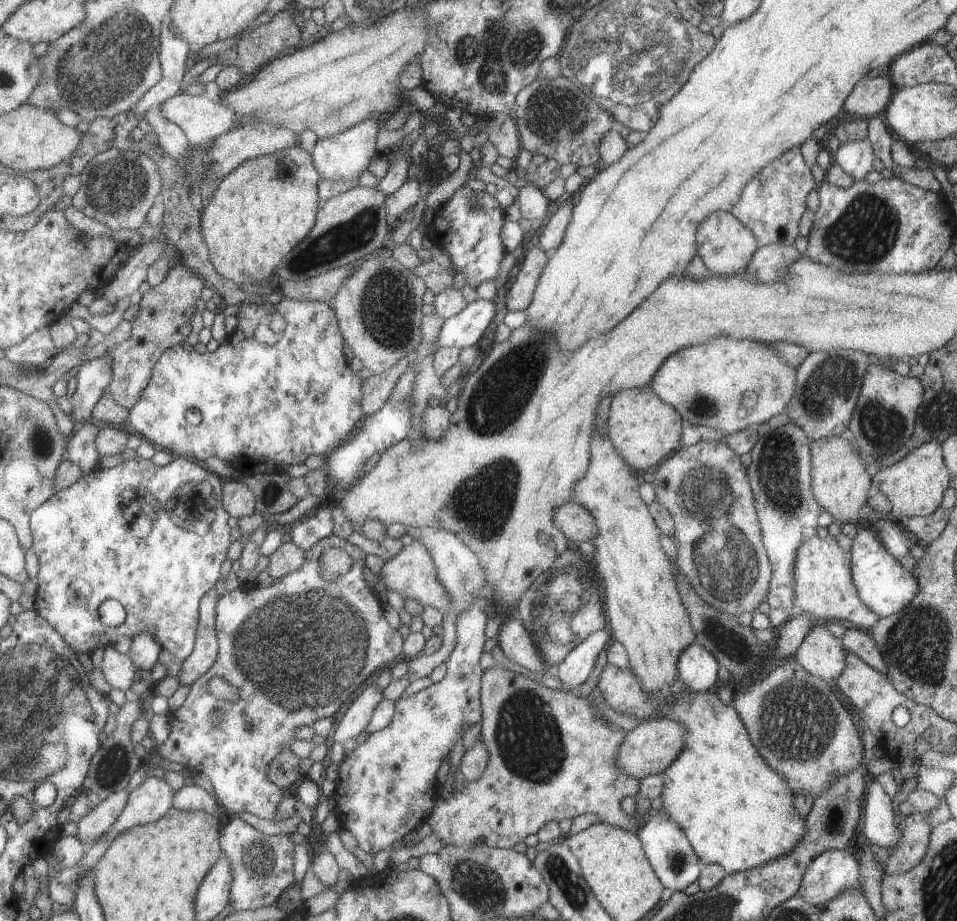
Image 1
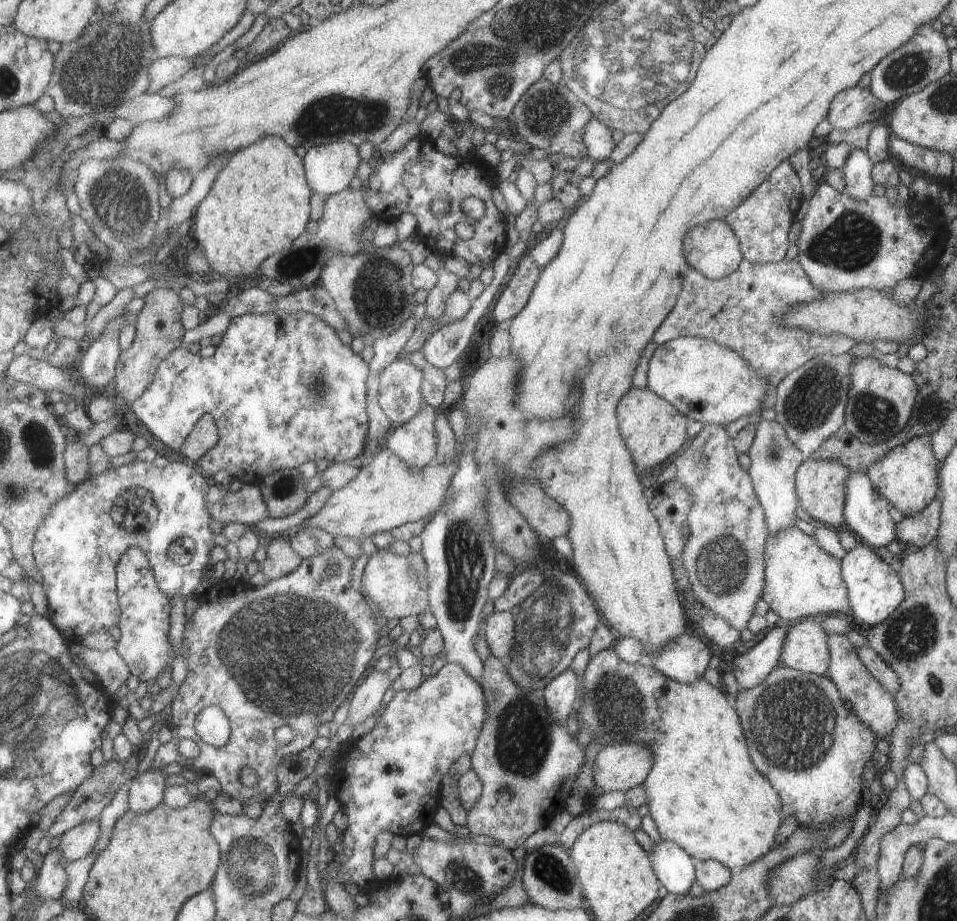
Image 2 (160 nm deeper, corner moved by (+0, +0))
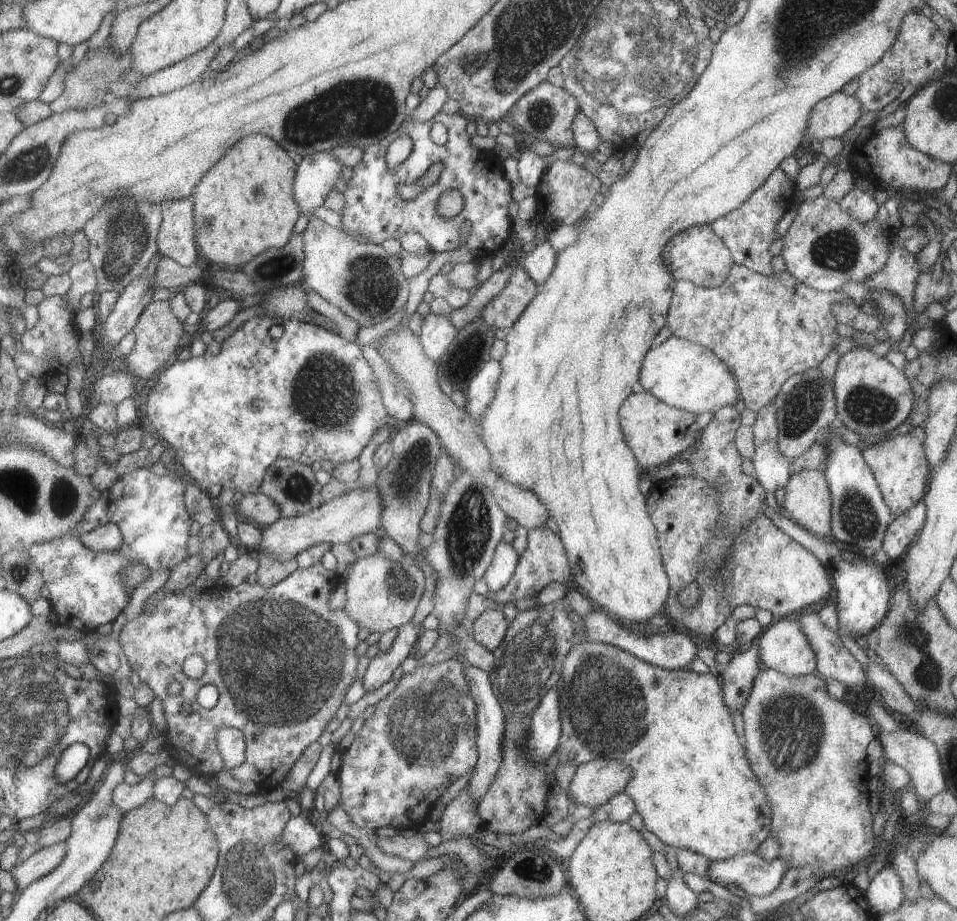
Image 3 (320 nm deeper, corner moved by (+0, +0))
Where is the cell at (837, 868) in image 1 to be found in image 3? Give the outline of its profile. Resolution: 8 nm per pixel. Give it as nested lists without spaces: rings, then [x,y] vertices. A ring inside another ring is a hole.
[[[757,852],[737,853],[735,856],[723,860],[710,861],[706,874],[710,881],[725,888],[738,888],[741,890],[743,897],[747,897],[749,894],[763,896],[769,894],[779,884],[787,868],[789,867],[779,857],[765,862]]]

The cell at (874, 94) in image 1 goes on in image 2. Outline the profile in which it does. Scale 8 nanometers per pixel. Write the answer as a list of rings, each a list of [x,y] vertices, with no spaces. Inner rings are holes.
[[[855,85],[835,94],[833,102],[829,104],[826,119],[831,128],[846,131],[879,118],[884,107],[869,89]]]

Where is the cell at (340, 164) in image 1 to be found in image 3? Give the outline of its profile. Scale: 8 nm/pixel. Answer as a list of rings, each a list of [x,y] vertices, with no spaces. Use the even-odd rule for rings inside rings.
[[[328,151],[307,155],[299,163],[293,190],[302,215],[311,219],[315,210],[323,206],[326,194],[341,177],[341,166]]]

